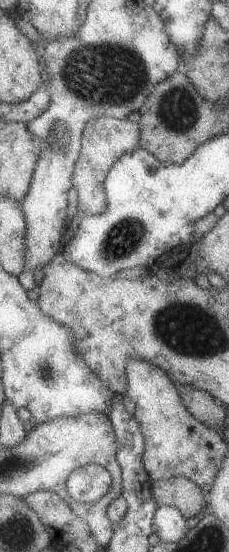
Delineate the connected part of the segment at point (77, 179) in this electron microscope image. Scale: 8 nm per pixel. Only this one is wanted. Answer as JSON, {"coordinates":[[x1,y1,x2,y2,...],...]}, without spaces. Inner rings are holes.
{"coordinates":[[101,117,86,122,81,133,81,146,78,159,73,165,72,185,77,193,77,211,84,215,100,215,106,211,104,180,111,165,126,152,139,146,138,124,126,117]]}

